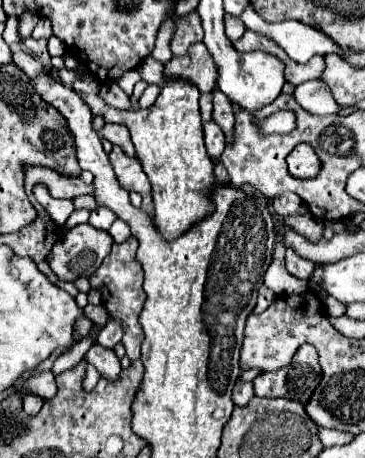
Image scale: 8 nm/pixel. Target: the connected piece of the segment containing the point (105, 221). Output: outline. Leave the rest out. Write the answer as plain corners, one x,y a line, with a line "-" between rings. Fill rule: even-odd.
97,206
93,212
91,212
91,216
89,216
89,224
93,226
93,228
97,228
97,230
107,230
113,222
115,222
115,212
113,210
109,210
109,208
105,208
105,206

